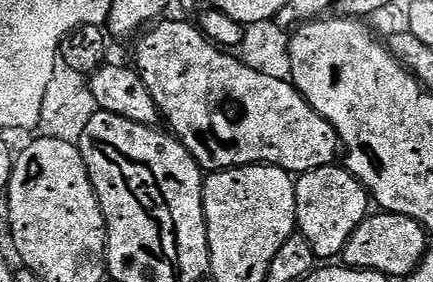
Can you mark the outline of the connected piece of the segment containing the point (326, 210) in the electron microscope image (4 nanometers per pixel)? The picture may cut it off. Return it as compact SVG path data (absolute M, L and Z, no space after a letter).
M343 165L306 171L296 179L296 226L310 241L317 260L332 261L343 252L358 225L368 218L368 203L370 207L368 190Z

